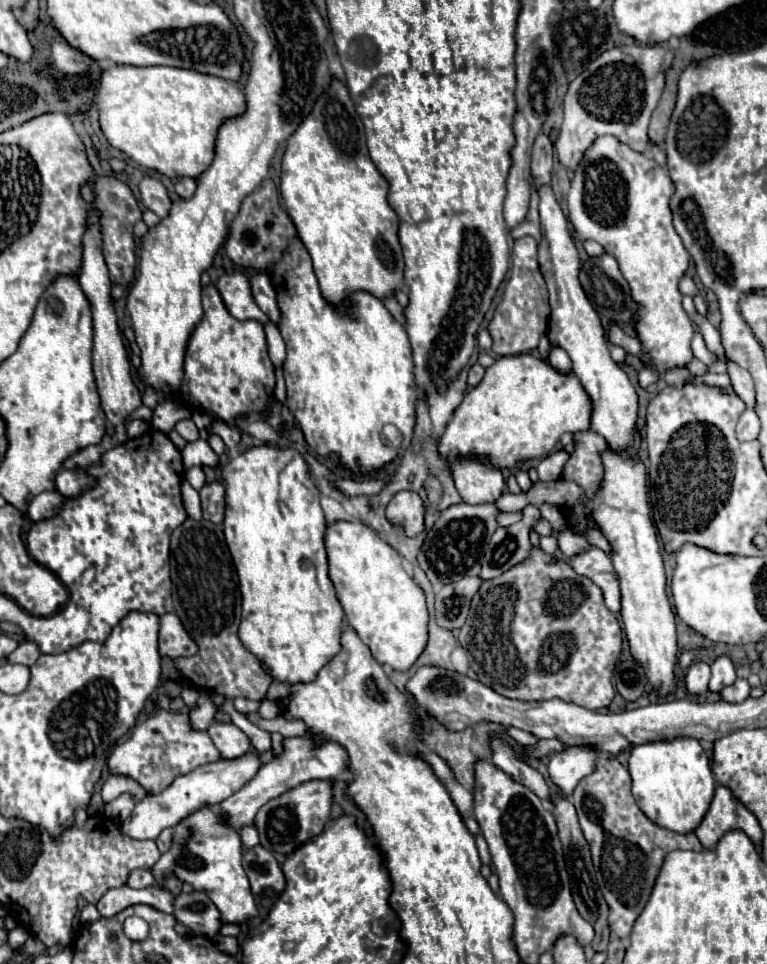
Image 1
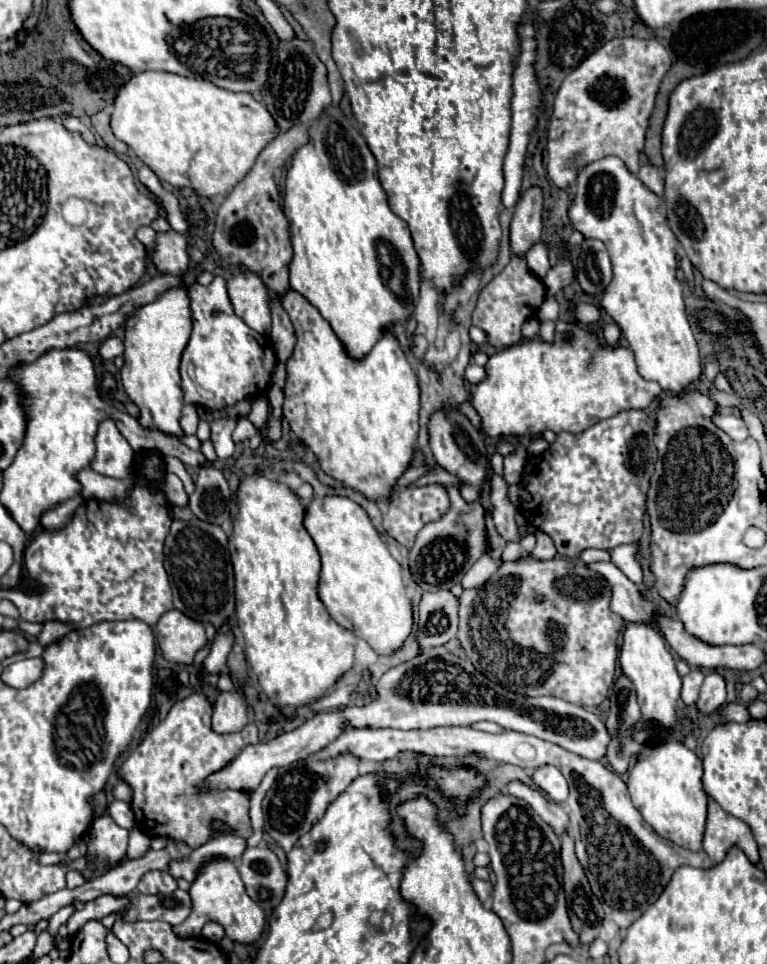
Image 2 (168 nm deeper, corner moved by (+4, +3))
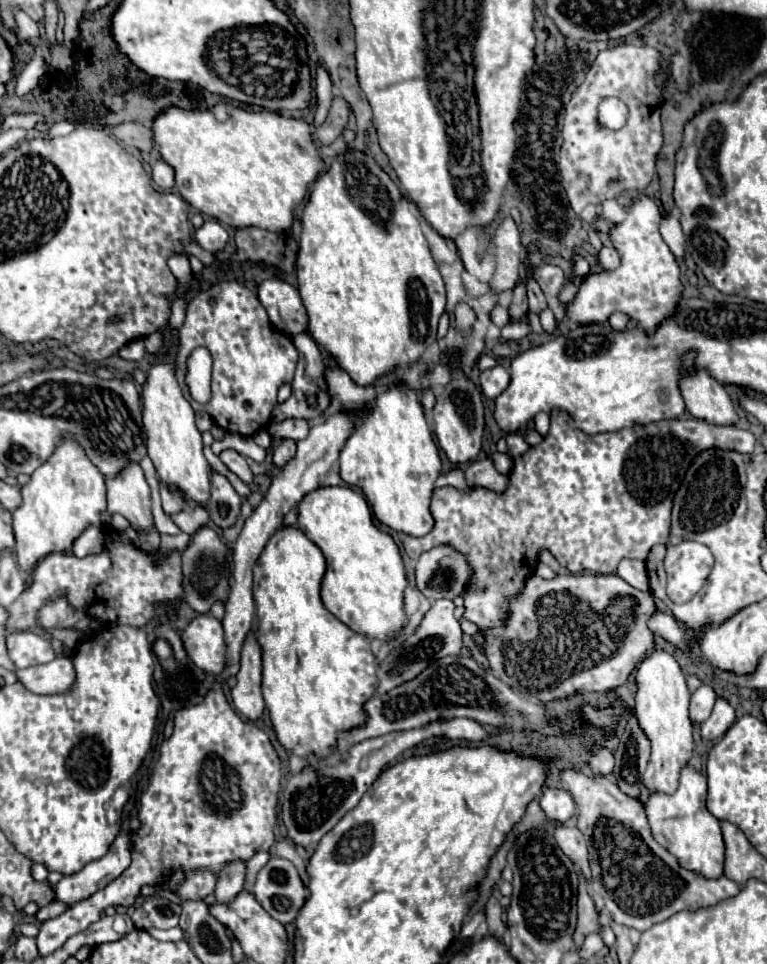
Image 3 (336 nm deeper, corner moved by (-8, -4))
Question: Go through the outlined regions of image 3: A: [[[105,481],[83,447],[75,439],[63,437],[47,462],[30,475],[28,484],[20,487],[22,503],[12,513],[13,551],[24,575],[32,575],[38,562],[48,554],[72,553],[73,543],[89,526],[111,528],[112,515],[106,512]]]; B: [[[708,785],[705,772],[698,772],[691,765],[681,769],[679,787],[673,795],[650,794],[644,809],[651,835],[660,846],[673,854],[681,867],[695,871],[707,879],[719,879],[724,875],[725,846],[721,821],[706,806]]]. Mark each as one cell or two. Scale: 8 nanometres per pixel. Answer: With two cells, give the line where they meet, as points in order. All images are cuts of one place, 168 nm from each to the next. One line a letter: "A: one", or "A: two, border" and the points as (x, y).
A: one
B: one

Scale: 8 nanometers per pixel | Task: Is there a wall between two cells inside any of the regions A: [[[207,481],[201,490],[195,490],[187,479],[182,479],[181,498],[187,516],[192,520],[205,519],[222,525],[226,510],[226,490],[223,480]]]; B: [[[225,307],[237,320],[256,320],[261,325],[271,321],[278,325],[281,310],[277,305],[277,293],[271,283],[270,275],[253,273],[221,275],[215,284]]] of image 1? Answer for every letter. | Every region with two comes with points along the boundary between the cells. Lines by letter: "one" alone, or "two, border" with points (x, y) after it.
A: two, border (198, 491), (200, 505), (202, 518)
B: two, border (250, 276), (249, 282), (254, 301), (270, 320)

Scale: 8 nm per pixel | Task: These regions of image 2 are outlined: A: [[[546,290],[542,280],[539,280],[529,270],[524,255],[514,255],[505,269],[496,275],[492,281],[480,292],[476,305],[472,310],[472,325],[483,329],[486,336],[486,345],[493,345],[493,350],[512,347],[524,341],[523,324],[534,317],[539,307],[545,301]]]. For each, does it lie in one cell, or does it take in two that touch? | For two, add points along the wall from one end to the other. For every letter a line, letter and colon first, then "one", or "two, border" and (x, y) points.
A: one

